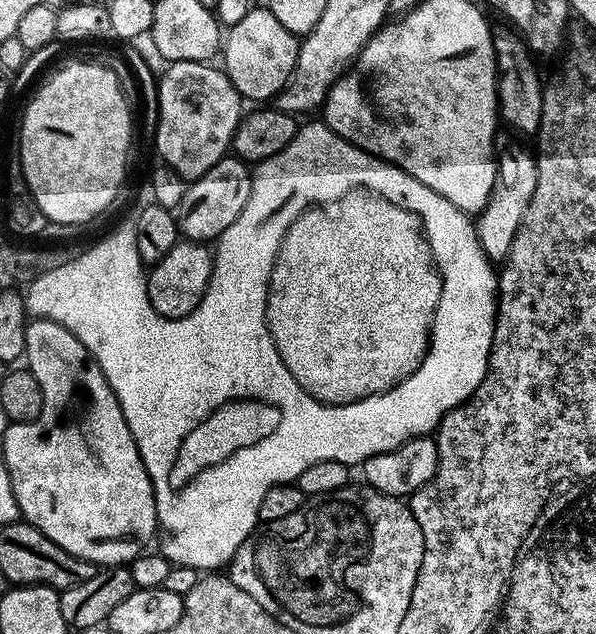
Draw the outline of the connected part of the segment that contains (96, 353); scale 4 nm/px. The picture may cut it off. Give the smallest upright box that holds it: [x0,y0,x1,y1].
[25,122,497,570]

